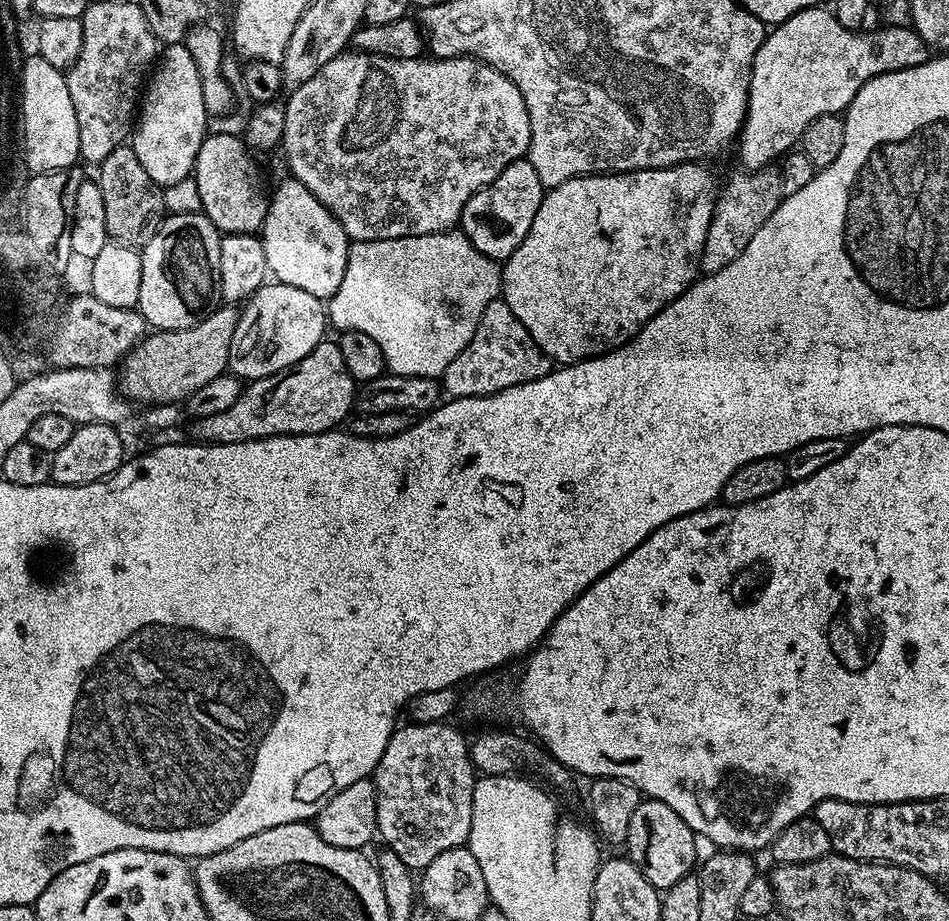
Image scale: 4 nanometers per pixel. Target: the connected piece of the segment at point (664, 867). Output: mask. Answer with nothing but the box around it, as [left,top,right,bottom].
[626,798,697,890]

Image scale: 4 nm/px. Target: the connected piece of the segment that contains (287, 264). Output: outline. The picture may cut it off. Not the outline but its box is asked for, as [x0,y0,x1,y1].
[262,179,350,301]

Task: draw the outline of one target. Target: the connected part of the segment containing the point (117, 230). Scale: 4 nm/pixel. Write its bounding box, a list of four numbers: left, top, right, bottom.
[98,146,166,250]

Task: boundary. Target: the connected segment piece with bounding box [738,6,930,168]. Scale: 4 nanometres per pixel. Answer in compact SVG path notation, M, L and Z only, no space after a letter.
M823 6L803 8L783 24L777 24L765 35L758 54L754 54L750 86L748 87L748 109L744 125L740 127L741 165L756 168L769 167L801 143L804 131L819 116L843 113L850 102L862 90L868 80L894 70L910 70L930 58L928 43L915 28L883 26L877 32L869 30L846 30L836 18L835 11L828 12Z

